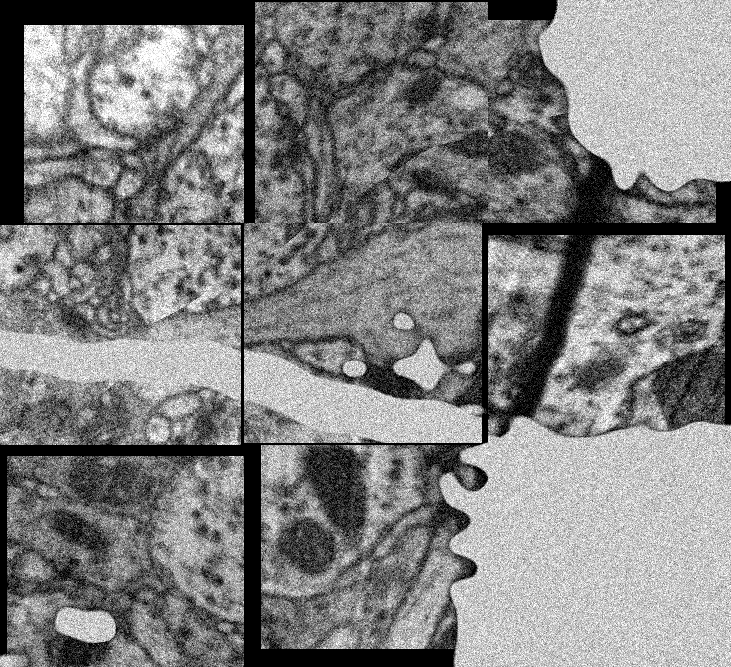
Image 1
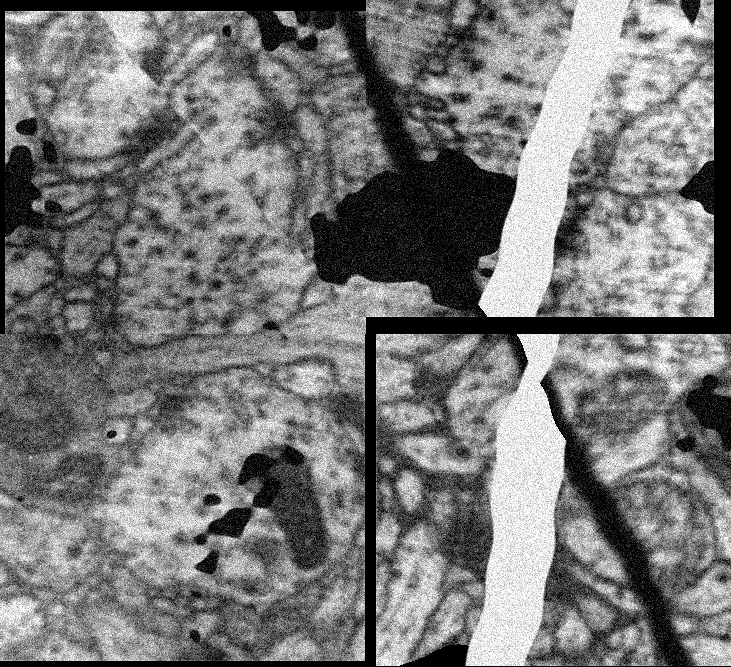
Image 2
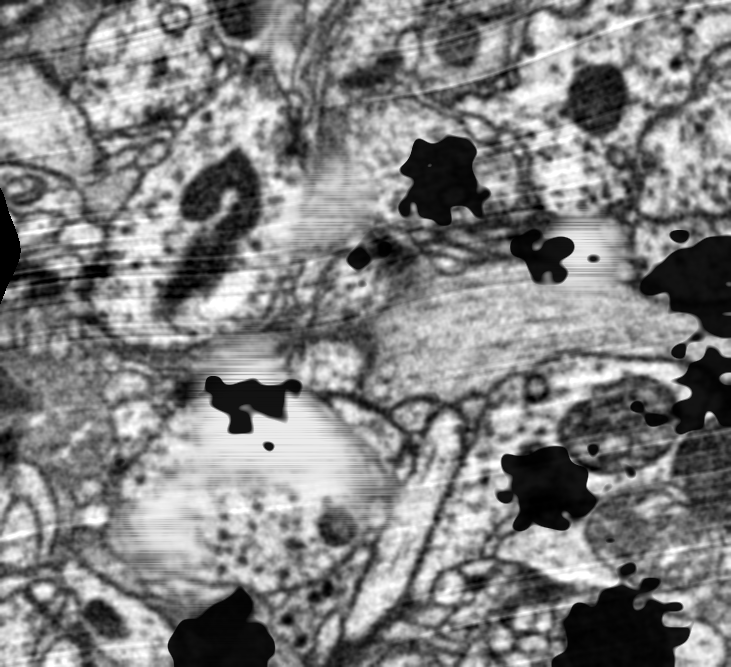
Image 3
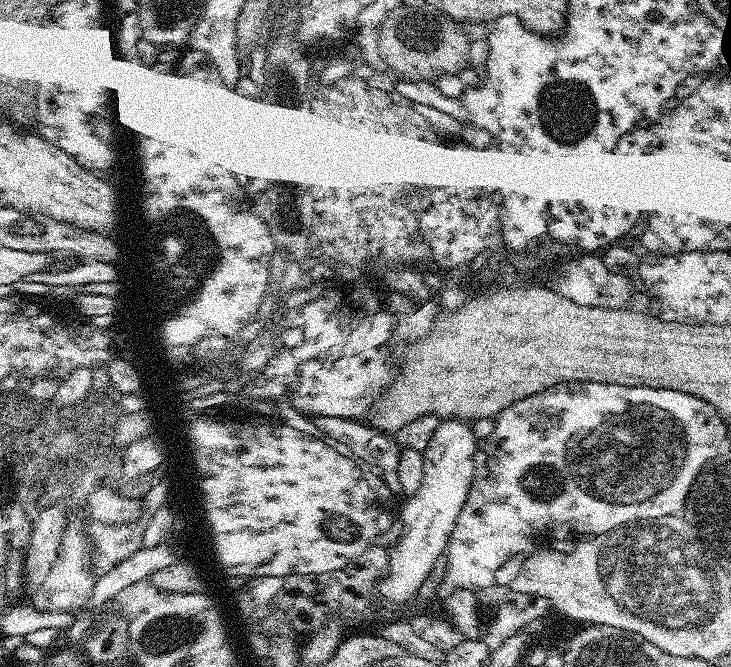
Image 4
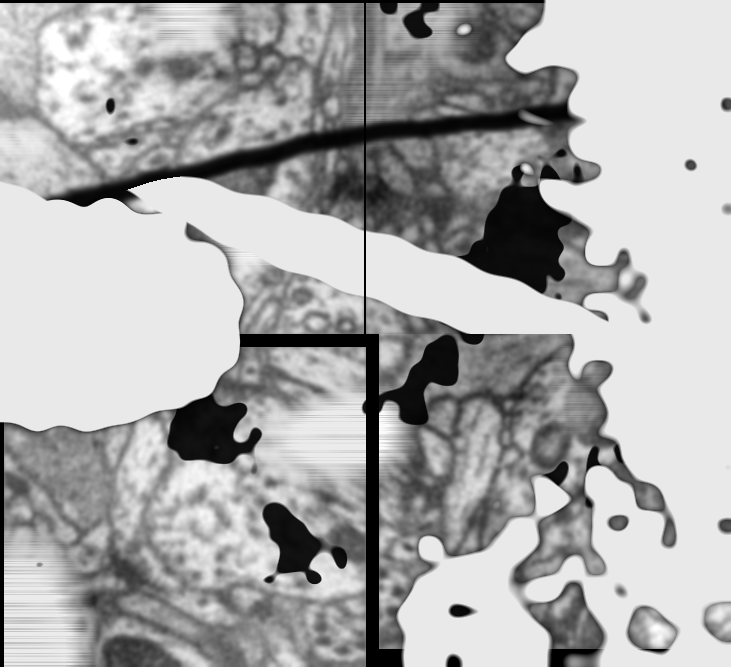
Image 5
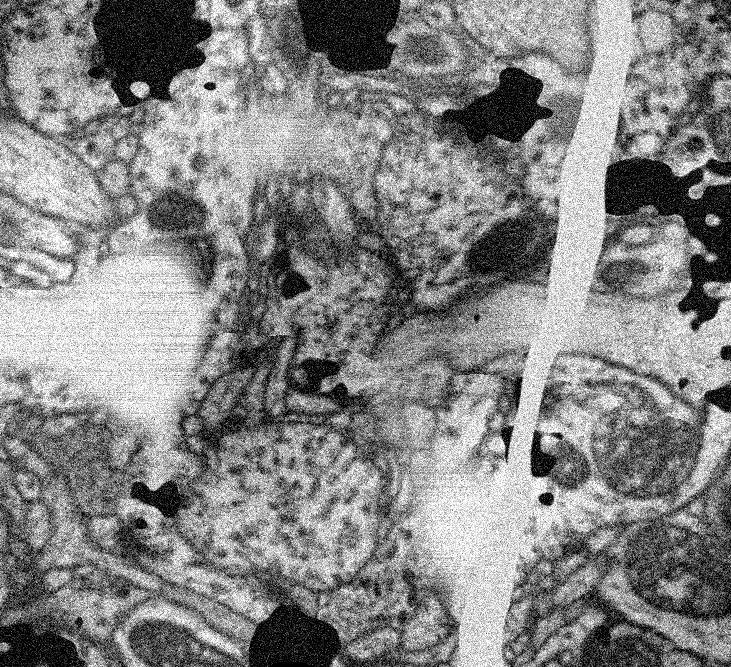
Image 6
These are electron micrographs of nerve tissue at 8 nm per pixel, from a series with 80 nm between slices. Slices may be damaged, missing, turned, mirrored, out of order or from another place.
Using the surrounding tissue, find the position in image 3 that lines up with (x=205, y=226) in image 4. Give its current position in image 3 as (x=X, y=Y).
(x=256, y=177)

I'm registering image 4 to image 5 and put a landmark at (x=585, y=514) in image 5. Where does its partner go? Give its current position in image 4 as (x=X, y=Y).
(x=583, y=558)

